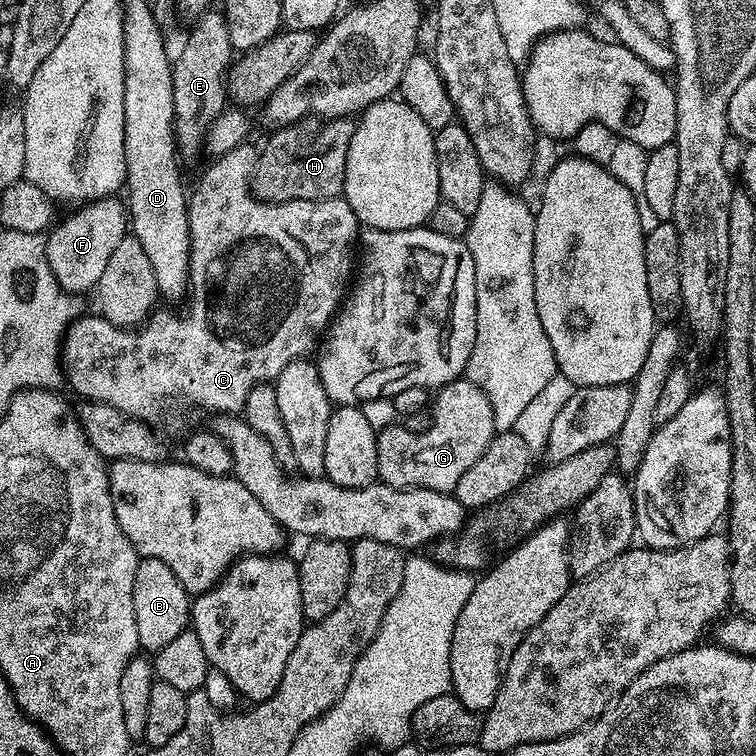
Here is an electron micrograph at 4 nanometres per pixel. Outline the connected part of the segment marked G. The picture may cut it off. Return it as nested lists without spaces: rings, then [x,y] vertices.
[[[466,378],[451,381],[448,388],[448,408],[440,404],[432,416],[432,425],[415,436],[399,426],[376,433],[379,479],[391,488],[429,488],[435,492],[455,493],[458,478],[482,458],[486,446],[497,435],[494,412],[489,399]]]

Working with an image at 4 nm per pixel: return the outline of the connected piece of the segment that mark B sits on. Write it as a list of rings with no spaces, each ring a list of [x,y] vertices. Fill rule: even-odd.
[[[143,557],[138,566],[138,574],[134,574],[134,622],[138,622],[138,642],[145,653],[155,654],[167,646],[178,634],[182,634],[190,624],[190,597],[188,591],[174,578],[174,570],[166,566],[166,562],[158,562],[158,558]]]

